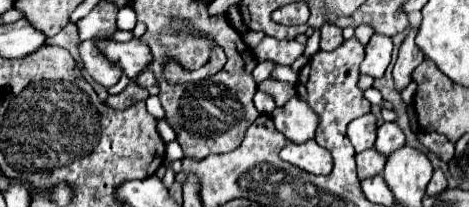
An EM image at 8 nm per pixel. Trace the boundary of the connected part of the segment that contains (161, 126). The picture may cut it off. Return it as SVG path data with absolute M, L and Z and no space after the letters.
M161 119L157 121L157 130L161 138L168 143L169 141L174 141L177 138L177 134L174 129L167 123L166 119Z

